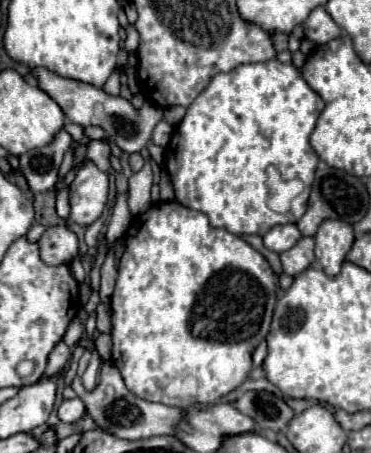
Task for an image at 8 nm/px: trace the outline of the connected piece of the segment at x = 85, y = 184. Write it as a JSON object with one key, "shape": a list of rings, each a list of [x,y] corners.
{"shape":[[[87,160],[71,182],[71,222],[81,226],[89,226],[91,222],[95,222],[107,204],[107,192],[107,174],[101,172],[91,160]]]}

